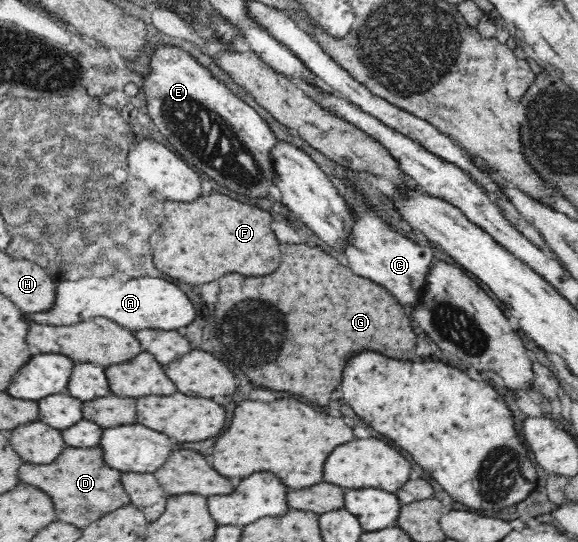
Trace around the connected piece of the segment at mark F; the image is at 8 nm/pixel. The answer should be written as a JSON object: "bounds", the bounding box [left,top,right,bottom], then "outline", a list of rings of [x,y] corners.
{"bounds":[151,192,279,284],"outline":[[[211,192],[203,194],[195,202],[165,202],[167,222],[161,224],[161,236],[151,236],[153,242],[153,258],[155,266],[181,282],[189,284],[205,284],[225,276],[225,272],[241,272],[245,276],[265,276],[271,274],[279,266],[279,242],[271,230],[271,214],[253,208],[251,204],[237,202],[225,194]]]}

